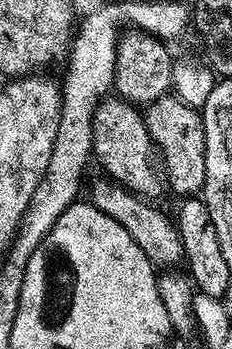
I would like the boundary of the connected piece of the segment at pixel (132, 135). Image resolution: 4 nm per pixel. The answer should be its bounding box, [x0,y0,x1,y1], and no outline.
[95,97,169,201]

